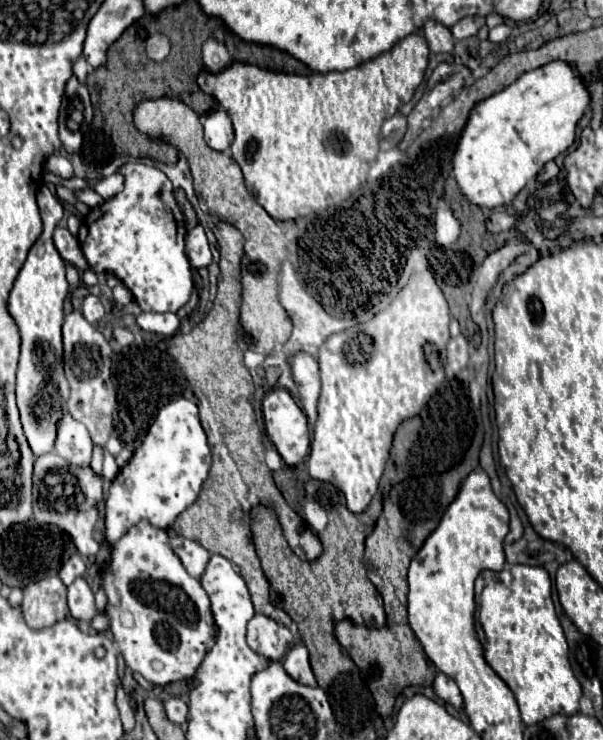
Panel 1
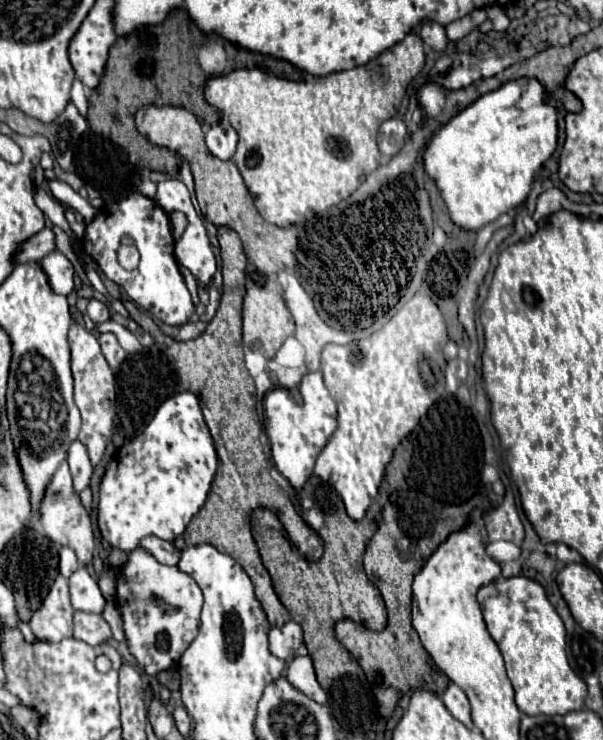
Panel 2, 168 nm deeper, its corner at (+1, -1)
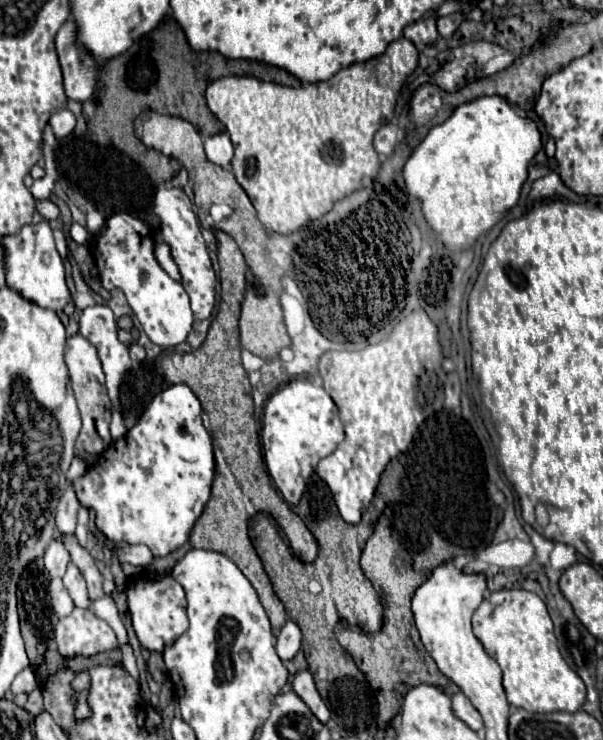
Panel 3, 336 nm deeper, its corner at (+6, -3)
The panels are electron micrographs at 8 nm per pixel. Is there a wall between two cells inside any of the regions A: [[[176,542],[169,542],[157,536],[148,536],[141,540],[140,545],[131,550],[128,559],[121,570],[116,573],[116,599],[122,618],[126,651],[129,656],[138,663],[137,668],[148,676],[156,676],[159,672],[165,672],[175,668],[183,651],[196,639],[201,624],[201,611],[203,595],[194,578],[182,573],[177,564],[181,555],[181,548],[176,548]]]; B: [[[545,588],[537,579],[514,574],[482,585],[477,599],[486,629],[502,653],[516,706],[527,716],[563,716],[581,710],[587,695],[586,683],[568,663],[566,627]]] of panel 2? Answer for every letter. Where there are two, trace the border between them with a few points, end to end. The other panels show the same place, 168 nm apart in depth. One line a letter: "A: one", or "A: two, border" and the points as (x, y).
A: two, border (138, 545), (162, 563), (176, 566)
B: one

